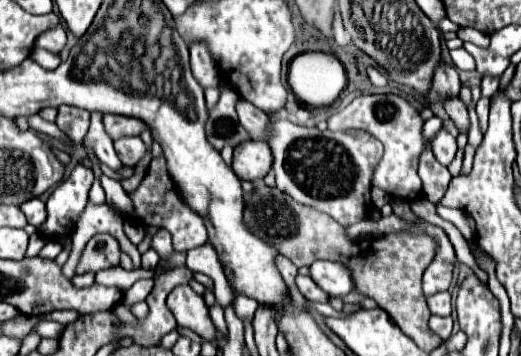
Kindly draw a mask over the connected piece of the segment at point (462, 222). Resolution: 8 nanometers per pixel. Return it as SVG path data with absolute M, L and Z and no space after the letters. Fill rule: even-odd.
M438 204L438 210L436 210L444 220L450 220L460 232L462 232L462 236L466 238L466 240L472 240L474 238L474 234L476 234L476 226L474 226L474 222L472 222L472 218L468 216L468 214L464 214L464 212L460 212L460 210L454 210L454 208L444 208L444 206L440 206Z

